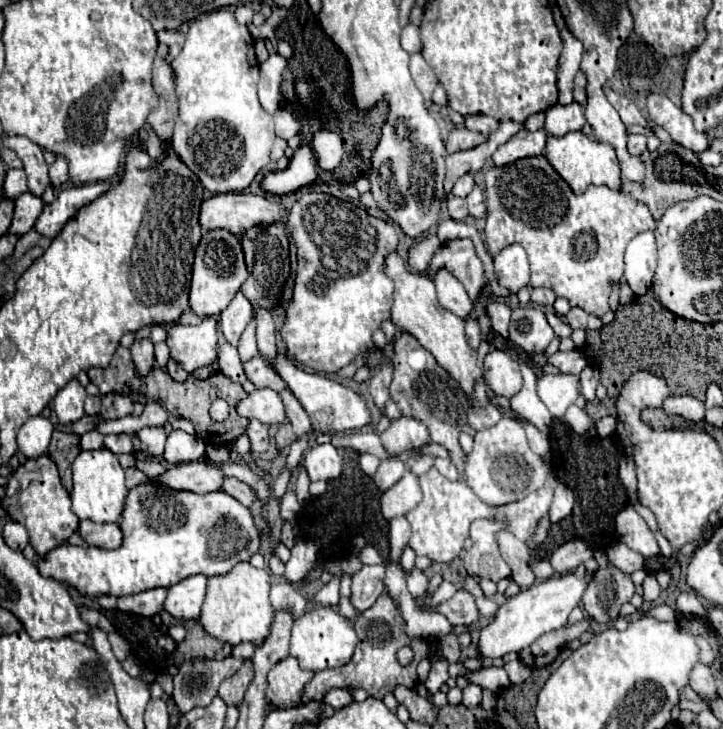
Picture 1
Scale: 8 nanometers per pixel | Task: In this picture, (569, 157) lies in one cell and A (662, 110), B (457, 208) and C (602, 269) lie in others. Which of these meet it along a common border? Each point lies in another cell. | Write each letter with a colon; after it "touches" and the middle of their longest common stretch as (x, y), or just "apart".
A: apart
B: apart
C: touches (568, 184)

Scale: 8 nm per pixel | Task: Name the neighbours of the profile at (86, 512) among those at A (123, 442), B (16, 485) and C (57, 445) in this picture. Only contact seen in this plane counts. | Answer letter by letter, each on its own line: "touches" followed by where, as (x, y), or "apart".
A: touches (110, 450)
B: touches (71, 507)
C: touches (71, 471)

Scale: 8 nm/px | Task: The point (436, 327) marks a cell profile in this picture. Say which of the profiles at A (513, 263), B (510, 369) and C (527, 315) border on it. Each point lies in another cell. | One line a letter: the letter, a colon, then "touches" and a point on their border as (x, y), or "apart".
A: apart
B: touches (483, 370)
C: apart

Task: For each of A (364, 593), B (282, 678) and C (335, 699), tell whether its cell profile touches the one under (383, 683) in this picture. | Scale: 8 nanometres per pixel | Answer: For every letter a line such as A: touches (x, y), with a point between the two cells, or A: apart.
A: touches (373, 604)
B: touches (304, 686)
C: touches (333, 688)

